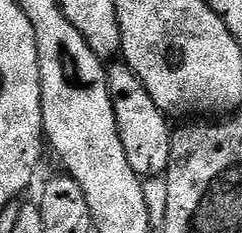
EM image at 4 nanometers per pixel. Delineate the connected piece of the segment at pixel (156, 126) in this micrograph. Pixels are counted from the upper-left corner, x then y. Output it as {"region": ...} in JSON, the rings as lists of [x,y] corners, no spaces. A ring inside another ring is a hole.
{"region":[[[117,61],[106,70],[107,89],[111,93],[111,105],[115,109],[115,121],[119,129],[119,137],[123,141],[123,149],[127,153],[127,161],[136,175],[142,177],[161,177],[169,169],[171,157],[170,120],[165,112],[151,101],[151,93],[147,93],[147,85],[139,81],[129,64]],[[114,66],[114,67],[113,67]],[[169,122],[169,123],[168,123]]]}

